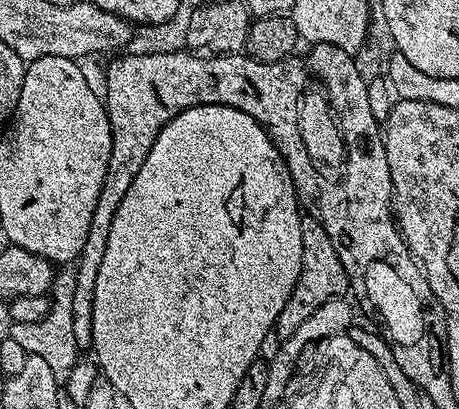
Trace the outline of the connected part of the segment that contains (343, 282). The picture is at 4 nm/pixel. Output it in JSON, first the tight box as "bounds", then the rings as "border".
{"bounds":[275,215,350,341],"border":[[[305,215],[301,221],[301,232],[303,261],[299,281],[291,297],[287,297],[287,305],[280,307],[281,312],[275,328],[275,335],[278,335],[278,340],[281,341],[289,339],[291,333],[295,333],[295,329],[299,329],[299,325],[303,325],[303,321],[307,321],[307,317],[315,313],[315,309],[327,305],[327,301],[342,298],[350,290],[349,275],[343,269],[343,261],[339,261],[339,253],[335,253],[335,245],[331,237],[327,237],[327,229],[323,229],[323,225],[315,221],[315,217]]]}

